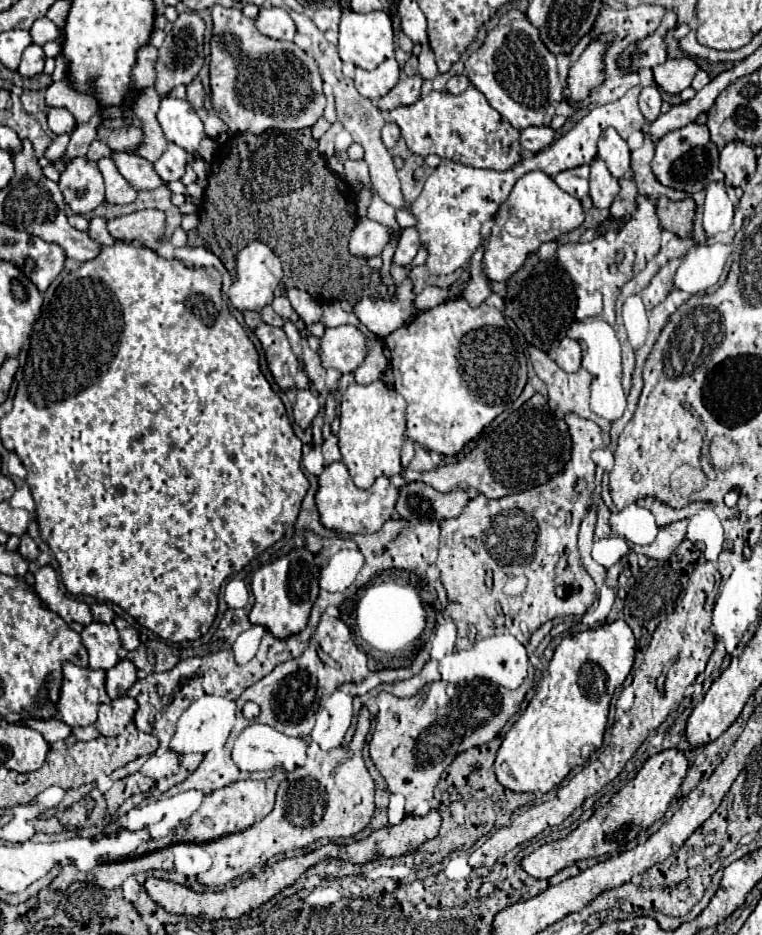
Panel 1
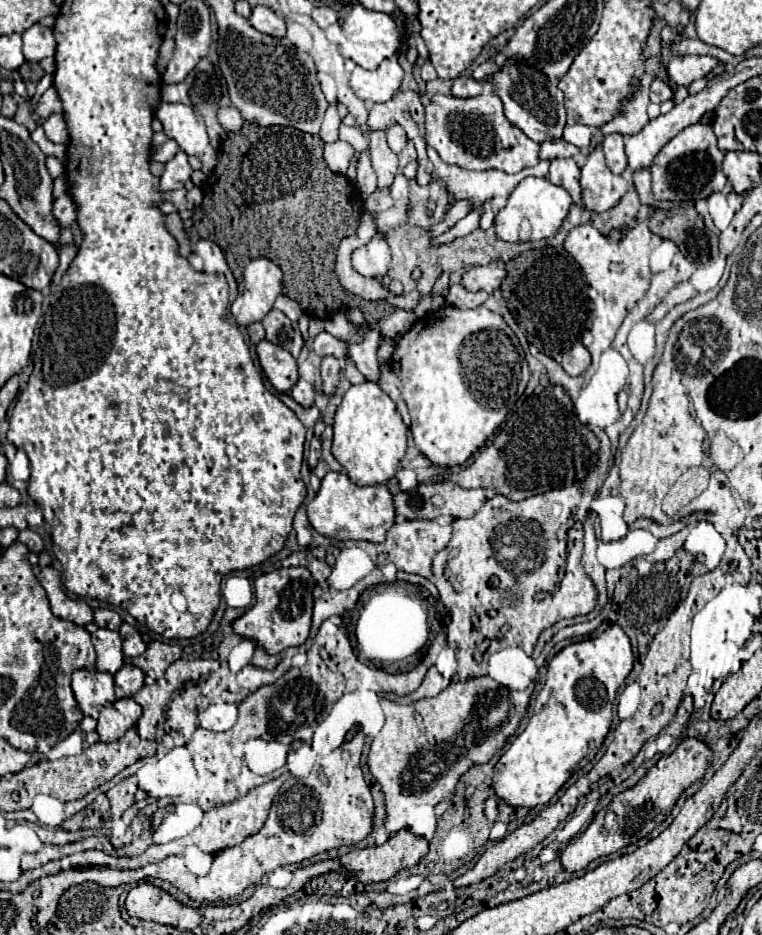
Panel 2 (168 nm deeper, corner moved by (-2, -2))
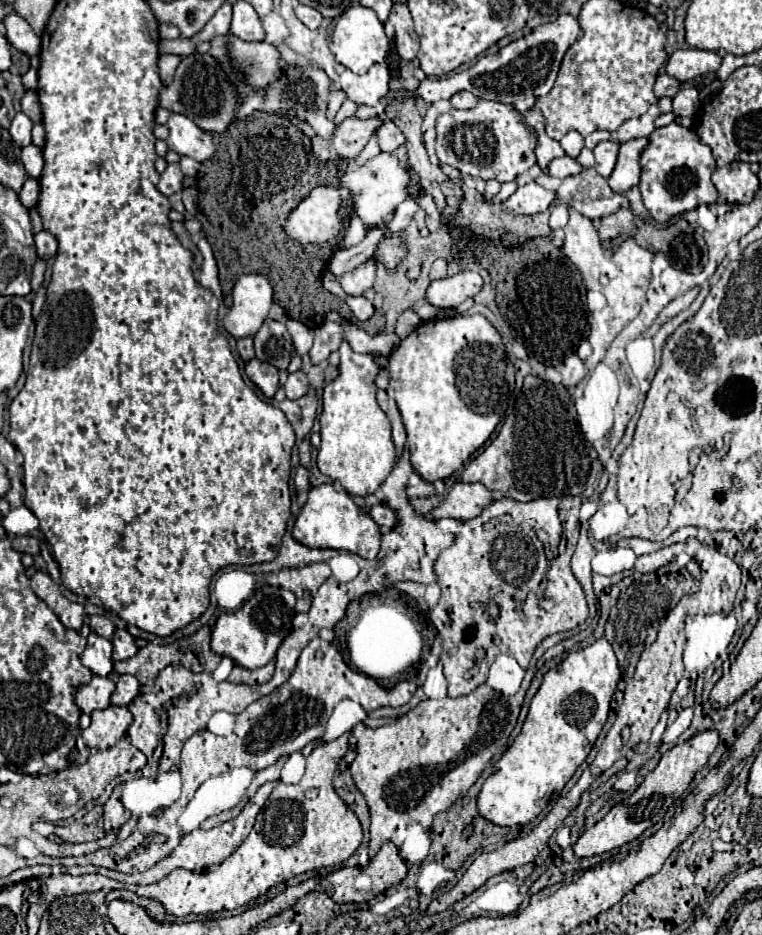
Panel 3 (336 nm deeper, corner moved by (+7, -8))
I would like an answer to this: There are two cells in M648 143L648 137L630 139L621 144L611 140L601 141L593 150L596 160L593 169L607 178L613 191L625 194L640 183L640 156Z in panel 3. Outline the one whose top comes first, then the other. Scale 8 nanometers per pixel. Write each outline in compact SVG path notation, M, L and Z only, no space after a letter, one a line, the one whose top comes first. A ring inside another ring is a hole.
M639 137L619 144L616 166L607 178L613 191L625 194L640 183L640 156L648 143L648 137Z
M611 140L601 141L594 147L593 152L596 160L596 165L593 169L596 170L598 175L609 178L612 171L614 171L614 166L616 166L619 143Z

